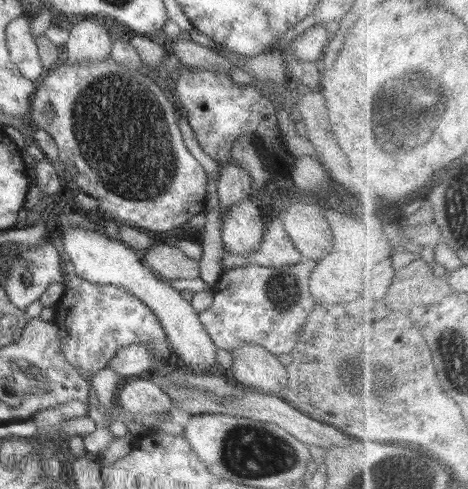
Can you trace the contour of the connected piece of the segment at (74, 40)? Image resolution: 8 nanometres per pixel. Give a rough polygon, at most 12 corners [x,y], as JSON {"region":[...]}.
{"region":[[74,19],[65,63],[103,61],[113,41],[98,19]]}

